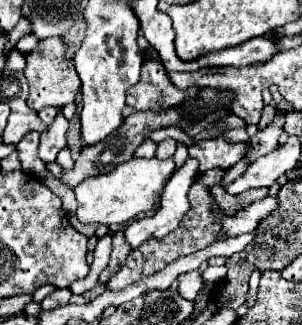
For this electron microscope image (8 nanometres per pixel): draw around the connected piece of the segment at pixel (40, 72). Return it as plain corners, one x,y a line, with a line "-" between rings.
47,37
41,39
39,45
25,55
27,65
25,65
25,77
29,81
29,97
27,97
27,105
33,111
39,111
43,107
63,107
67,103
71,103
75,99
75,93
79,91
79,77
77,71
67,71
61,69
61,59
63,59
63,51
67,49
67,45
63,45
63,41
59,41
59,37

